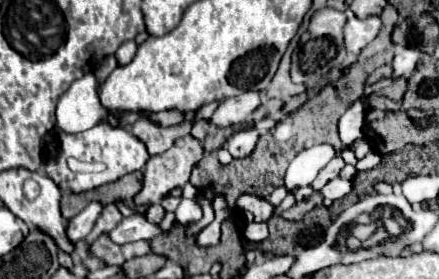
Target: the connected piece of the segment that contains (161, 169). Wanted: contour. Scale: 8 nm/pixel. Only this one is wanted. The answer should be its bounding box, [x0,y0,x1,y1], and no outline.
[135,135,205,205]

